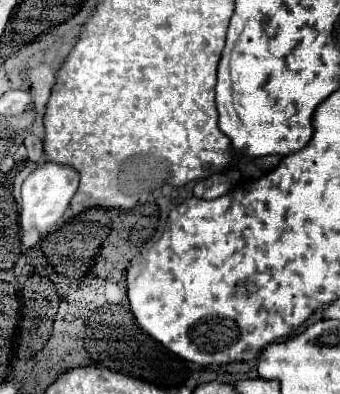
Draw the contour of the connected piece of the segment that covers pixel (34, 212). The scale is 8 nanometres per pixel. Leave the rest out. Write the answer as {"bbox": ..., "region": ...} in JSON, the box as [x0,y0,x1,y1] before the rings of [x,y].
{"bbox":[21,164,79,234],"region":[[[41,164],[33,174],[27,176],[21,188],[21,228],[37,230],[39,234],[51,234],[65,214],[75,190],[79,186],[79,174],[73,168],[59,164]]]}

